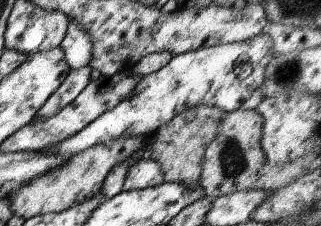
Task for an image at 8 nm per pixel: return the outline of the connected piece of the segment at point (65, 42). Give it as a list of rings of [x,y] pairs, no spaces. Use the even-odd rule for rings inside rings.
[[[71,17],[68,18],[67,30],[59,46],[63,49],[65,64],[70,70],[80,69],[91,61],[93,43],[89,31],[83,31],[81,25],[77,25]]]

